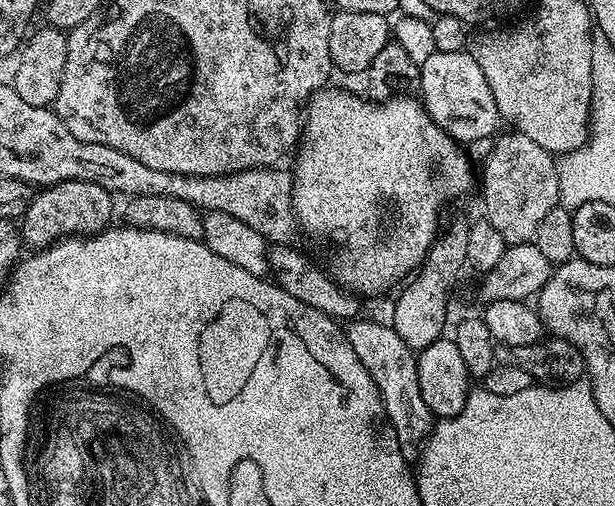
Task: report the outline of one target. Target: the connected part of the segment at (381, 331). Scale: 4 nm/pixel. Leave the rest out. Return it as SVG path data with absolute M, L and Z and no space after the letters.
M368 316L359 317L345 327L348 344L356 352L360 364L372 376L376 388L382 393L384 412L396 432L396 440L402 449L407 462L417 463L420 447L430 437L436 419L430 413L428 404L424 404L424 396L420 396L420 376L418 375L418 355L415 347L409 346L394 331L393 327L376 324Z

